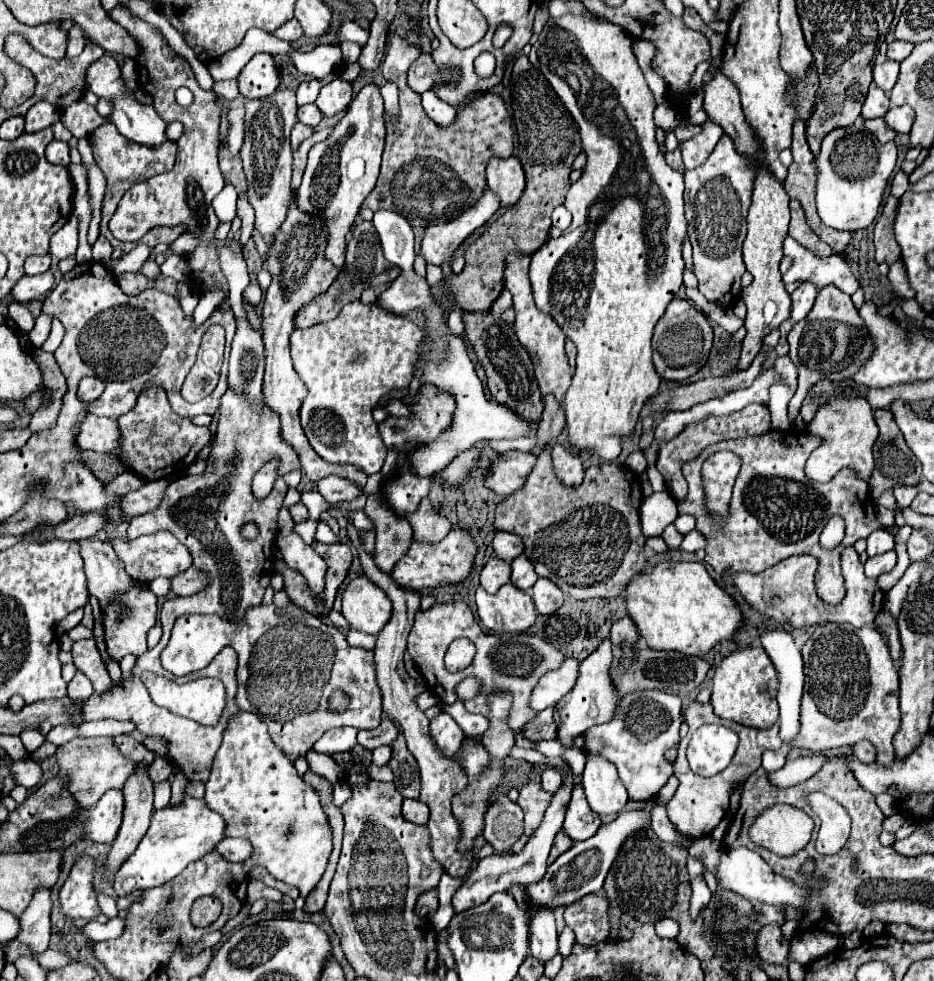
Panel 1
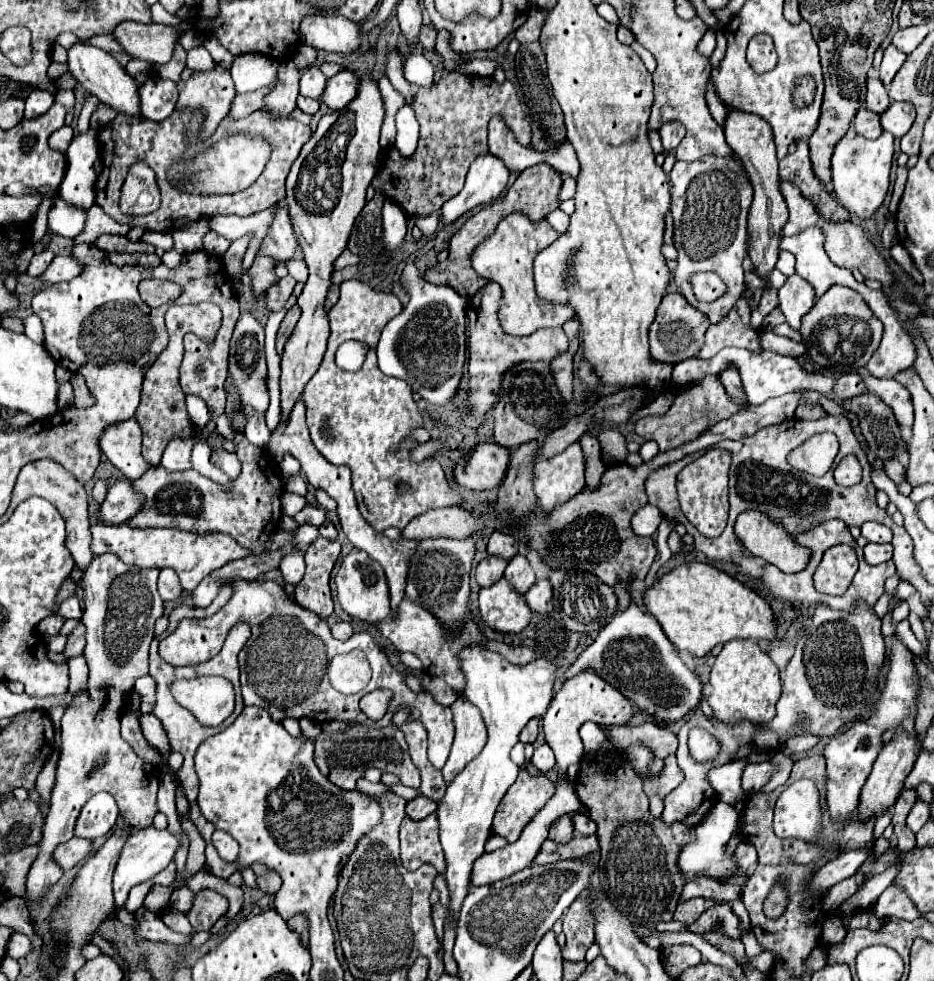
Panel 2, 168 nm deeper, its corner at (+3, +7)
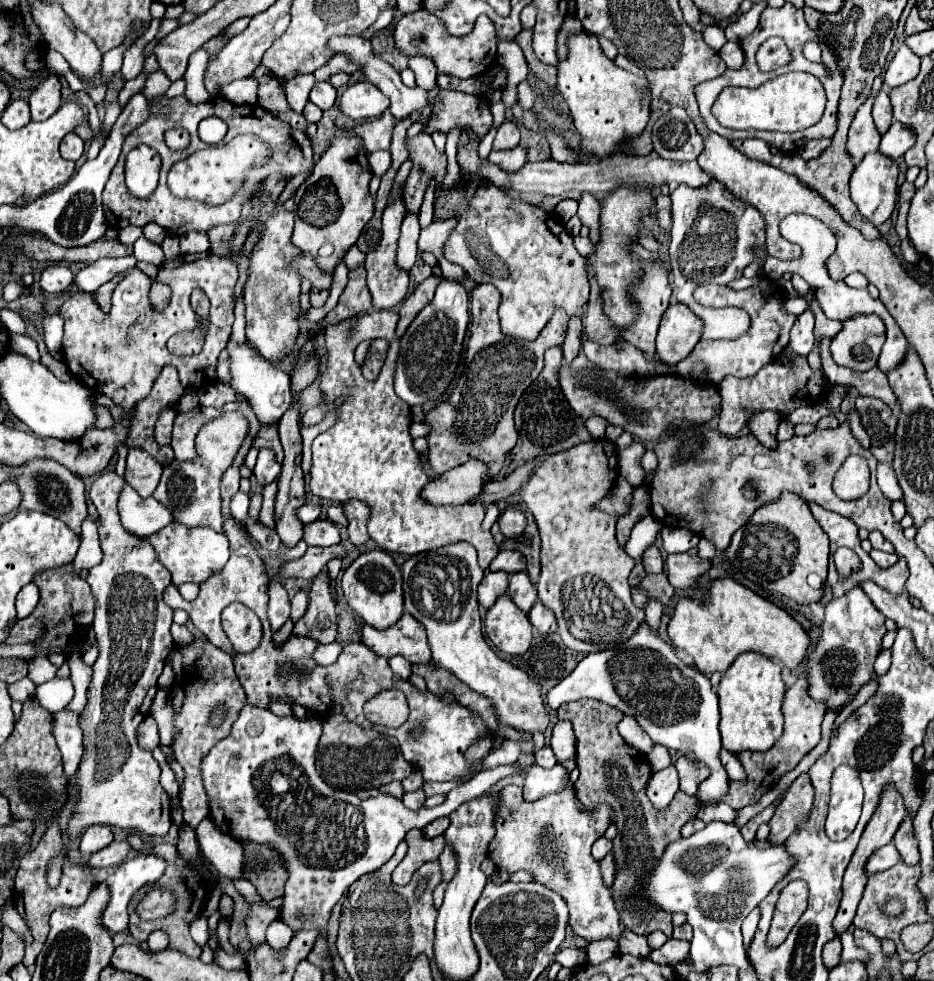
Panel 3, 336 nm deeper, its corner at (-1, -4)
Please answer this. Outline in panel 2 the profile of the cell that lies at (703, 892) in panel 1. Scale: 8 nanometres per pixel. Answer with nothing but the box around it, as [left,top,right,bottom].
[673,897,705,925]

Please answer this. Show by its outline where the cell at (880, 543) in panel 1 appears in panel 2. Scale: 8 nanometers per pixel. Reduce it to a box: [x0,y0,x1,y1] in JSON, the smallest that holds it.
[861,523,891,543]

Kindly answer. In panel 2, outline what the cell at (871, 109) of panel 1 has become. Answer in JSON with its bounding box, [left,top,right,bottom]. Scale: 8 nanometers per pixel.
[865,79,889,113]

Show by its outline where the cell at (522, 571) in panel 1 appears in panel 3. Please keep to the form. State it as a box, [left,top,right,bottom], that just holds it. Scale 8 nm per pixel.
[507,572,537,614]

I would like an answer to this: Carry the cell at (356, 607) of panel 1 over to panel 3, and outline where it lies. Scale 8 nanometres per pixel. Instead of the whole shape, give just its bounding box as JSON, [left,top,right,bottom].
[341,548,403,628]

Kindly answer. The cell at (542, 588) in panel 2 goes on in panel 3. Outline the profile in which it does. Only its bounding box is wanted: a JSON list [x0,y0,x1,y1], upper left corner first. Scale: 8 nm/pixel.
[529,602,557,634]

